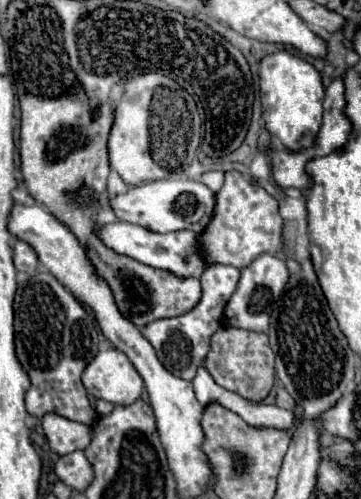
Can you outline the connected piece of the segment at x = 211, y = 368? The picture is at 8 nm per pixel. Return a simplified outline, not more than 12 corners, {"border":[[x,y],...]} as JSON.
{"border":[[220,327],[204,367],[254,403],[274,383],[266,333]]}

